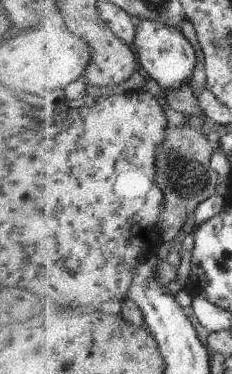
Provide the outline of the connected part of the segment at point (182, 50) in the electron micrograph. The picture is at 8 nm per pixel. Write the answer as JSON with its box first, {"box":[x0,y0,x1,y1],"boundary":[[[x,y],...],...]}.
{"box":[135,20,197,90],"boundary":[[[142,20],[138,26],[135,47],[143,69],[152,77],[153,87],[157,90],[179,90],[196,73],[197,49],[178,28],[158,23],[156,20]]]}

